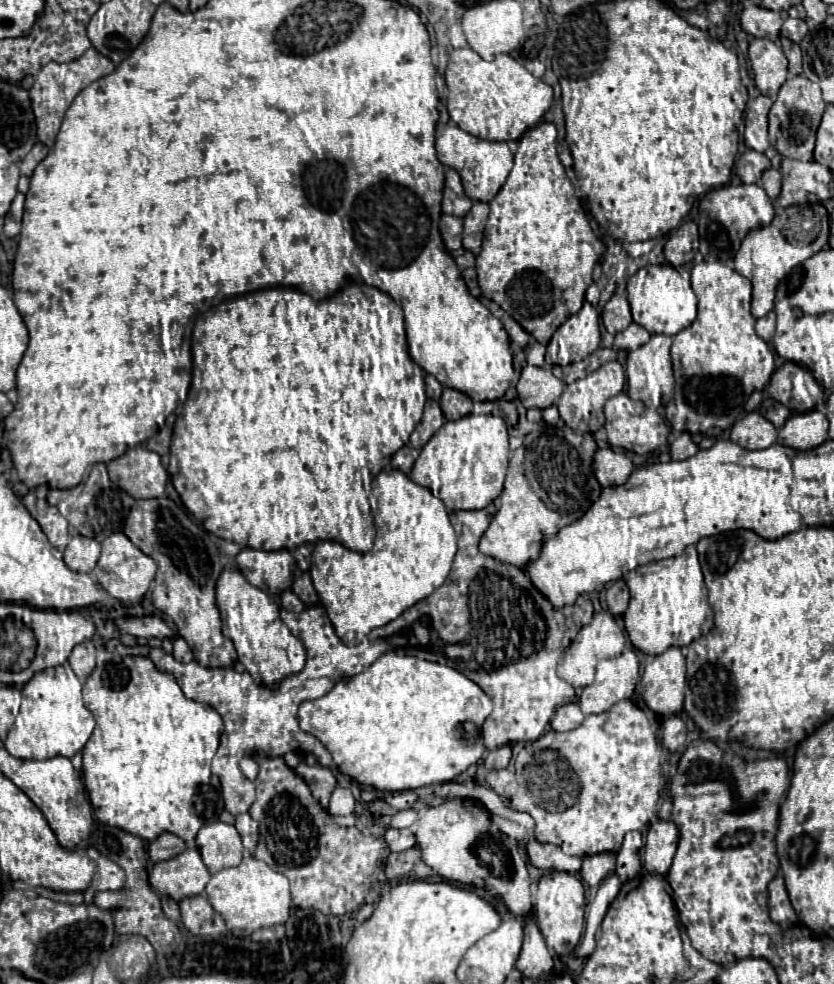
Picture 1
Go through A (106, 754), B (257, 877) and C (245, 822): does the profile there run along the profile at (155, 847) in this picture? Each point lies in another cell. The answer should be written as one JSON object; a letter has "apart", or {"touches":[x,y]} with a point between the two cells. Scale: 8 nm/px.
{"A":{"touches":[173,834]},"B":"apart","C":"apart"}

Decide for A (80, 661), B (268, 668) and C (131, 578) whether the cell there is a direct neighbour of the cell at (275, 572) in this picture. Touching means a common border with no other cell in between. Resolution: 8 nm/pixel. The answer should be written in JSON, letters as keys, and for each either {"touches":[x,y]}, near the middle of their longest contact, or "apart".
{"A":"apart","B":{"touches":[254,586]},"C":"apart"}

